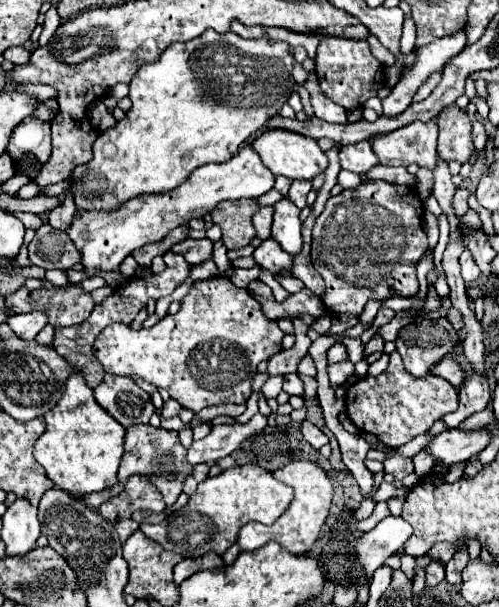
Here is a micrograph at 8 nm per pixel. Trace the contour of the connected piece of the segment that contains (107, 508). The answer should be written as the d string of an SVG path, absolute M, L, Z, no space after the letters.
M132 475L126 481L126 487L122 489L122 493L102 503L98 511L104 519L118 521L118 519L132 517L132 513L140 509L162 513L164 507L166 503L162 499L162 493L148 479L142 479L142 475Z

